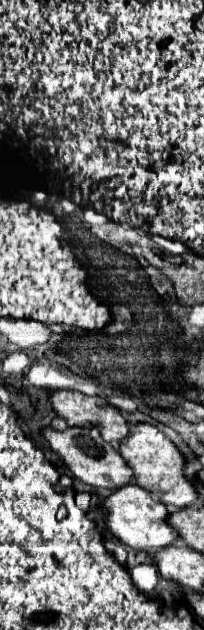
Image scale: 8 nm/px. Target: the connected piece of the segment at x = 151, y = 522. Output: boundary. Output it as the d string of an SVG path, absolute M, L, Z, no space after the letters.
M125 485L123 489L113 491L111 497L101 501L101 507L107 511L107 527L109 531L125 545L145 551L145 553L155 553L159 549L169 547L179 539L179 533L169 525L169 509L151 497L149 491L141 489L139 485Z

